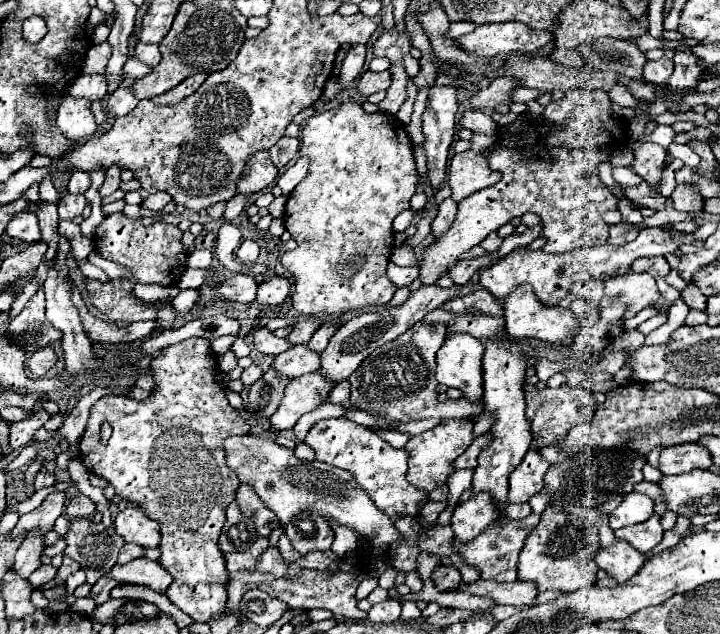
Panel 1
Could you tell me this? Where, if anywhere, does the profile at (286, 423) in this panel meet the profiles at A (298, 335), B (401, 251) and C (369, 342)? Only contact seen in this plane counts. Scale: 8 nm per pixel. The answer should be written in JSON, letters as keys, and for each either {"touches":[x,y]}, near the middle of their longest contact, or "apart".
{"A":"apart","B":"apart","C":{"touches":[325,377]}}

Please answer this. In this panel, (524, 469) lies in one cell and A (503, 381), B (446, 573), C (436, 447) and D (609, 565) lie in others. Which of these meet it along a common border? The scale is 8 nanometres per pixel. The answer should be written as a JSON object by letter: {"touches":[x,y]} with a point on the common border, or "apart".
{"A":{"touches":[511,472]},"B":"apart","C":"apart","D":"apart"}

